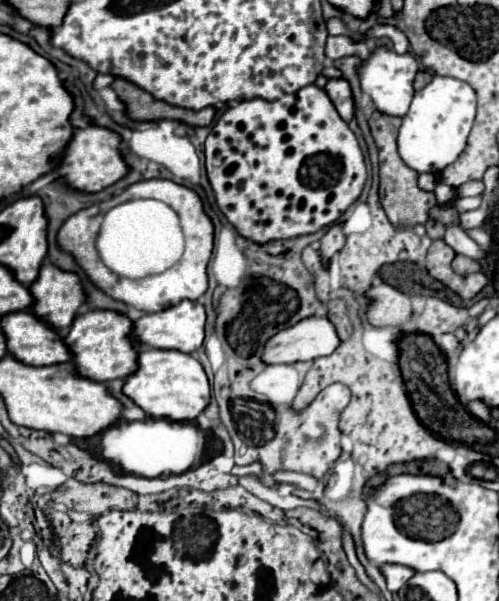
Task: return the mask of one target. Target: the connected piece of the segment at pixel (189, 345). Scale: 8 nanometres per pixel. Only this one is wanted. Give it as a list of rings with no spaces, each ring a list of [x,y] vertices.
[[[183,300],[171,308],[165,308],[155,314],[145,314],[131,326],[131,338],[137,346],[161,348],[161,350],[179,350],[191,354],[201,348],[205,336],[205,308],[199,302]]]

